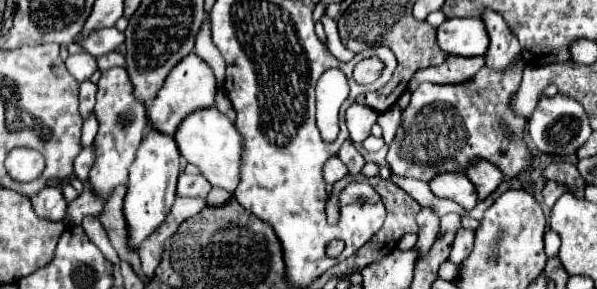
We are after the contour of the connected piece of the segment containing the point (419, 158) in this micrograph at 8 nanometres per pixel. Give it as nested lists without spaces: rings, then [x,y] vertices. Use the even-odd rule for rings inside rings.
[[[520,61],[510,71],[492,71],[486,65],[468,81],[456,83],[456,85],[434,85],[434,83],[422,83],[410,99],[410,105],[402,113],[402,123],[396,131],[396,137],[390,143],[388,151],[388,165],[390,171],[396,177],[412,177],[420,181],[432,181],[438,173],[462,173],[466,175],[466,169],[478,161],[486,159],[494,163],[506,179],[514,179],[522,175],[524,171],[534,169],[534,155],[530,153],[526,141],[524,141],[524,127],[526,121],[522,117],[516,117],[510,109],[510,99],[518,91],[518,85],[522,81],[522,69],[524,63]],[[478,127],[486,127],[486,135],[478,133]]]

